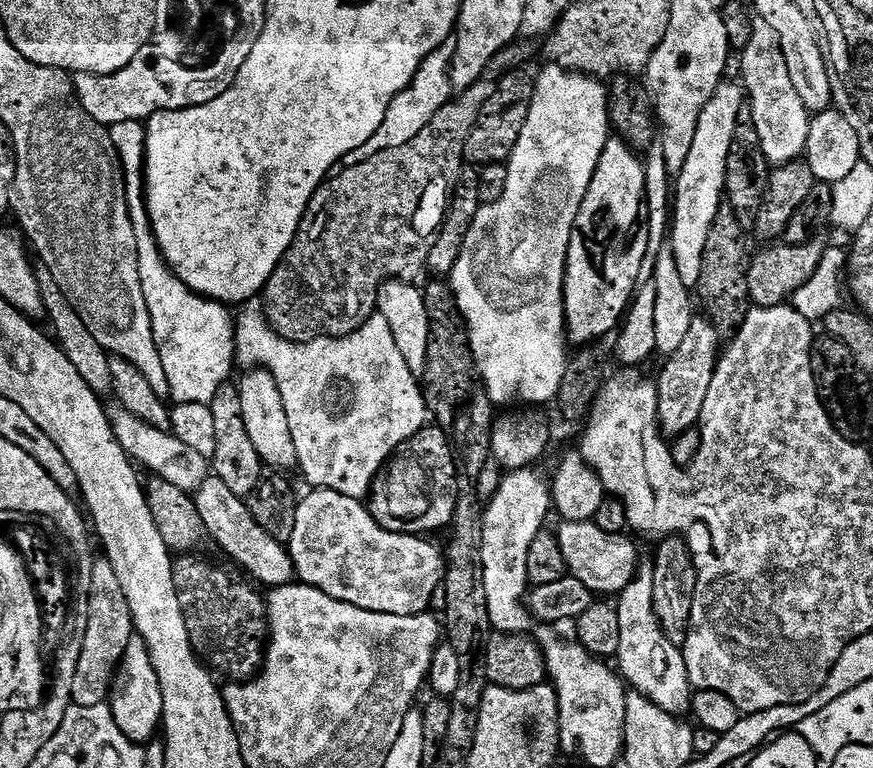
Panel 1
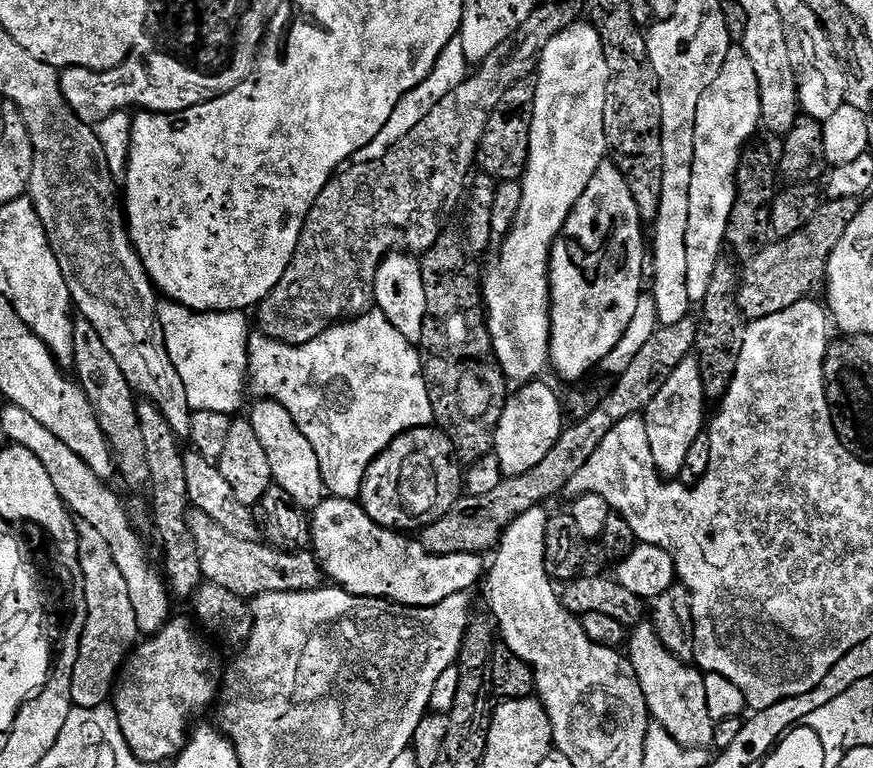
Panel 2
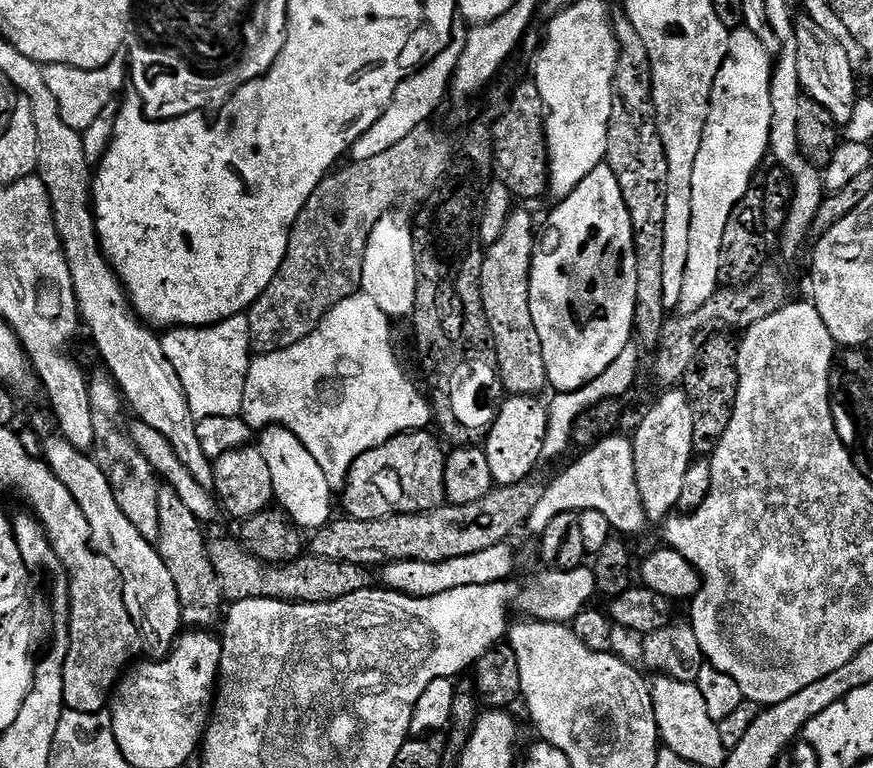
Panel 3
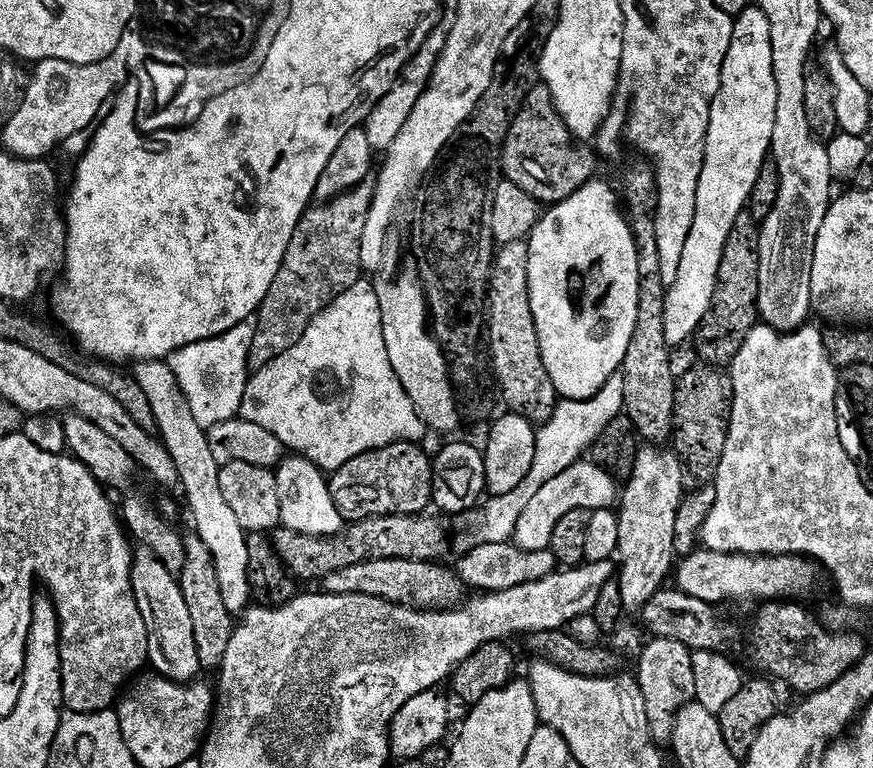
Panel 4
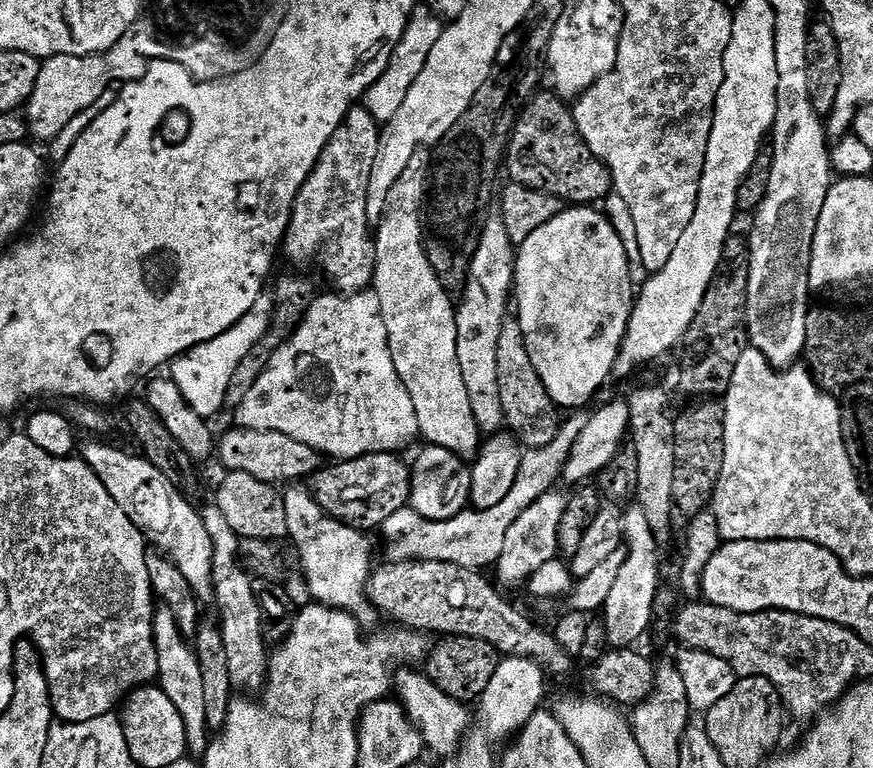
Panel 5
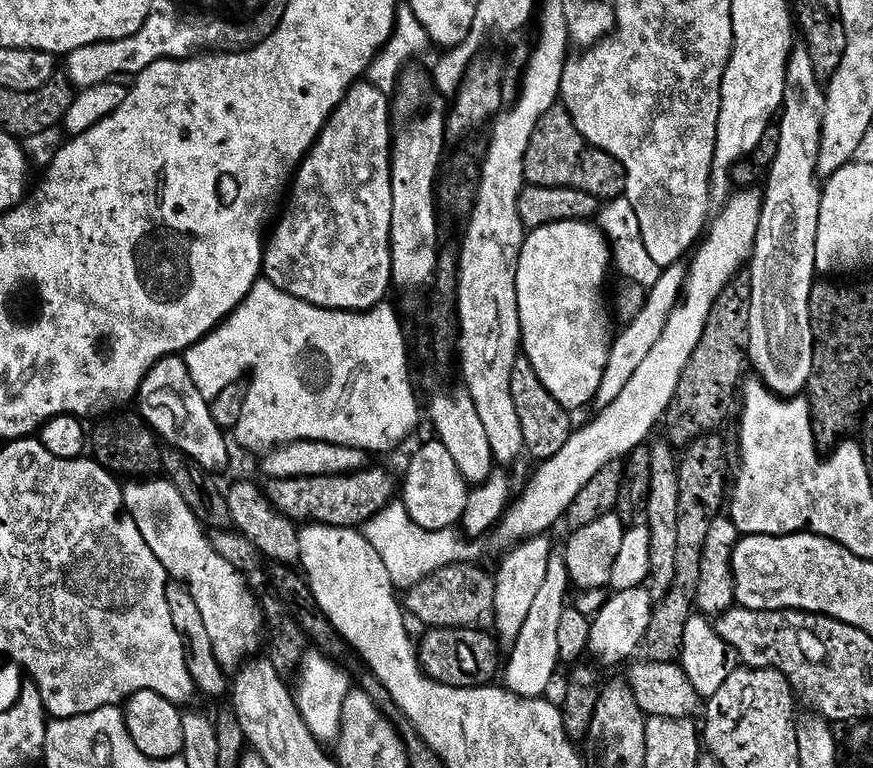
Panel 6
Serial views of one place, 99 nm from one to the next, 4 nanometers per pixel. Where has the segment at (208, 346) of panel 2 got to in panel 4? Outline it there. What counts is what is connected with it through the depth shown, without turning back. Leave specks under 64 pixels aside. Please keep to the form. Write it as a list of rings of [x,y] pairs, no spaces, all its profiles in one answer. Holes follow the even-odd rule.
[[[255,319],[244,320],[226,334],[194,342],[172,353],[170,363],[186,394],[186,402],[190,402],[194,418],[198,418],[198,426],[205,430],[218,422],[226,422],[240,416],[240,407],[250,379],[248,359],[255,333]]]

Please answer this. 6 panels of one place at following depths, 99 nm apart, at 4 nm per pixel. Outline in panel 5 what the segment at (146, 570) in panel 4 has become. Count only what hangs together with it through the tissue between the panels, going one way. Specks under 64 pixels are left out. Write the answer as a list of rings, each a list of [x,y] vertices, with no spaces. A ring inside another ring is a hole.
[[[164,606],[154,616],[154,631],[156,633],[156,653],[160,670],[158,686],[168,695],[170,702],[178,706],[182,718],[186,722],[189,737],[196,738],[210,729],[208,707],[206,706],[206,682],[202,682],[202,666],[198,662],[193,645],[185,640],[180,625],[176,622],[176,615],[172,609]]]

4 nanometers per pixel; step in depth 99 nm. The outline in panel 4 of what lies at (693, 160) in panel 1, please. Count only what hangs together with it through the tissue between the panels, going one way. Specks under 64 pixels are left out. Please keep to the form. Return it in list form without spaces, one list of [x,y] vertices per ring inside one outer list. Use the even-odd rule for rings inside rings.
[[[752,6],[734,20],[734,38],[722,66],[720,89],[710,110],[694,226],[690,226],[690,238],[686,238],[678,278],[674,278],[674,286],[667,288],[665,294],[665,336],[669,346],[684,344],[688,339],[689,343],[712,309],[718,266],[730,239],[730,230],[746,211],[754,182],[758,182],[758,174],[772,150],[777,110],[778,82],[774,82],[770,18],[766,18],[759,6]]]

